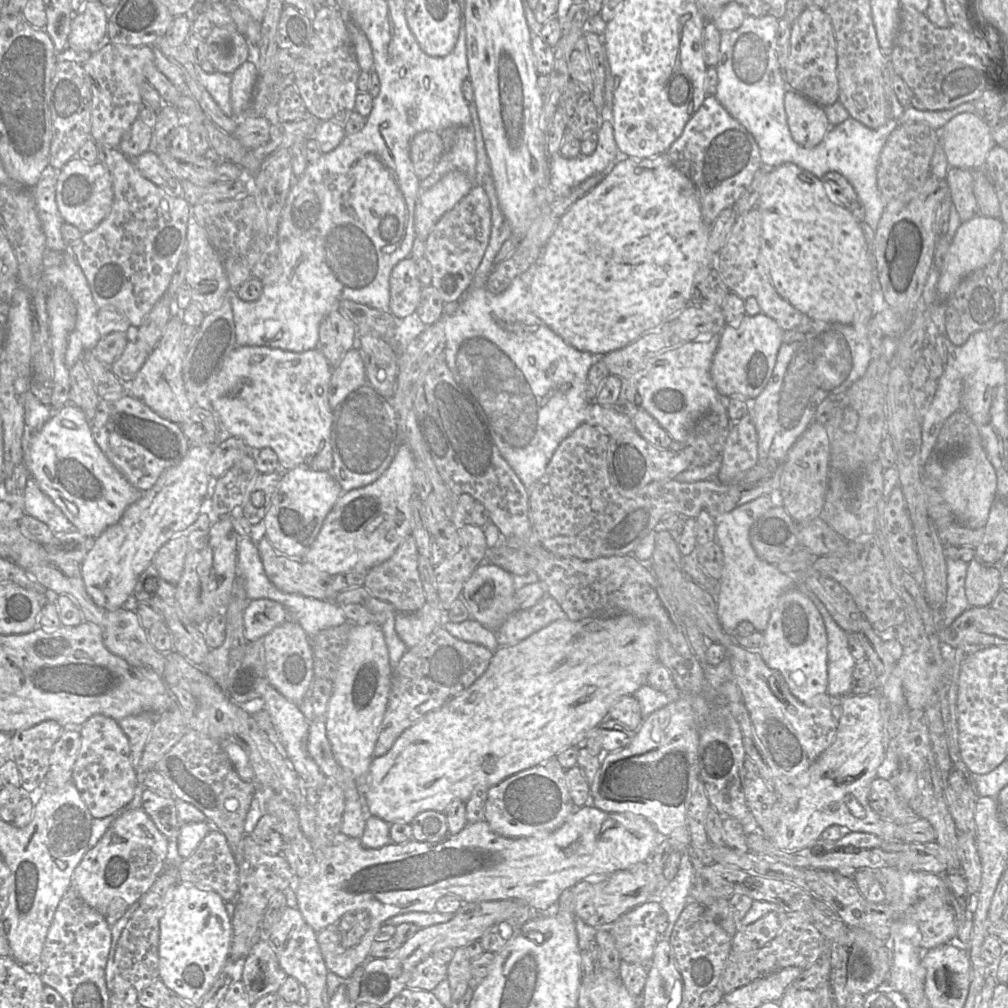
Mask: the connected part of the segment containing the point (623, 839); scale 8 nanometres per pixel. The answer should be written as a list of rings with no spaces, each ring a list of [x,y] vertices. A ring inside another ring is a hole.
[[[592,804],[576,808],[568,820],[555,832],[544,837],[528,838],[507,838],[493,832],[485,820],[474,823],[467,823],[457,834],[447,833],[436,842],[418,842],[409,840],[403,844],[390,843],[379,849],[365,848],[358,838],[340,837],[337,842],[328,846],[323,853],[318,855],[316,863],[309,874],[303,878],[296,879],[293,886],[296,892],[298,909],[306,923],[316,932],[324,930],[327,926],[336,925],[339,918],[350,911],[366,910],[371,916],[373,932],[378,932],[384,921],[390,917],[407,912],[432,912],[435,910],[436,902],[444,895],[453,895],[463,903],[474,903],[483,901],[513,900],[523,901],[536,909],[547,909],[557,903],[561,893],[589,876],[608,876],[616,871],[627,869],[637,863],[648,861],[661,839],[650,822],[641,816],[629,816],[622,813],[609,813],[598,809]]]

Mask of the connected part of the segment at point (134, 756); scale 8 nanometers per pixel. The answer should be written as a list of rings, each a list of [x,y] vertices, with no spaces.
[[[142,712],[124,717],[118,721],[119,726],[129,740],[131,759],[135,770],[153,730],[156,718],[157,716],[151,712]]]

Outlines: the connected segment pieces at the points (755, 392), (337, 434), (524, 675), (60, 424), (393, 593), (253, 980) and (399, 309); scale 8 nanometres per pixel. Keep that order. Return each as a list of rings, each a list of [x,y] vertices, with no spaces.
[[[760,312],[754,316],[744,315],[735,325],[725,325],[719,335],[719,345],[713,356],[711,375],[718,393],[725,398],[738,396],[755,399],[767,385],[780,349],[784,330],[771,317]]]
[[[368,383],[351,392],[332,410],[331,473],[343,492],[367,486],[389,467],[400,446],[402,427],[390,403]]]
[[[624,614],[613,618],[587,618],[580,621],[557,620],[516,645],[499,647],[494,652],[487,670],[471,686],[404,730],[386,754],[380,757],[373,756],[366,777],[364,795],[368,814],[388,824],[398,822],[410,825],[411,820],[420,812],[426,810],[444,812],[454,799],[466,801],[477,787],[496,785],[511,775],[554,758],[566,747],[583,744],[587,734],[608,717],[608,712],[616,700],[624,695],[633,696],[636,690],[646,684],[651,668],[658,661],[657,644],[658,632],[654,621]]]
[[[70,402],[55,409],[52,417],[32,436],[26,466],[29,475],[73,524],[74,530],[94,539],[106,528],[117,523],[125,510],[142,495],[142,492],[133,487],[102,452],[92,436],[90,423],[85,414]]]
[[[409,535],[387,560],[368,570],[363,586],[377,599],[390,603],[395,612],[415,612],[425,604],[425,594],[418,573],[418,550]]]
[[[260,938],[243,961],[240,980],[251,1005],[261,997],[276,993],[287,974],[281,968],[272,945]]]
[[[411,257],[398,262],[390,275],[390,312],[397,318],[415,312],[422,289],[417,262]]]

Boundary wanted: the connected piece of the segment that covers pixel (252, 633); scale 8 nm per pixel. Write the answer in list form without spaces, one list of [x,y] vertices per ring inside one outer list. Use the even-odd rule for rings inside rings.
[[[254,599],[247,602],[243,619],[248,642],[262,640],[275,627],[290,618],[288,610],[271,599]]]

